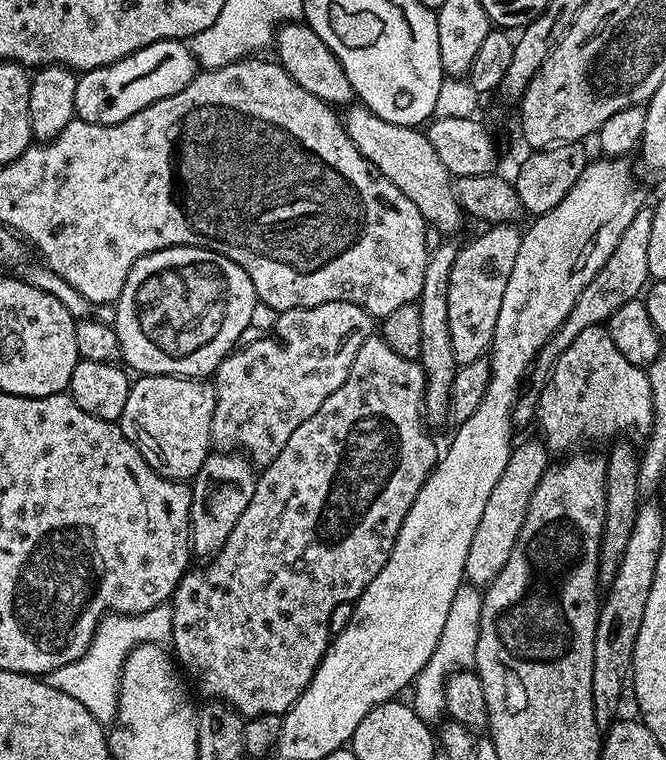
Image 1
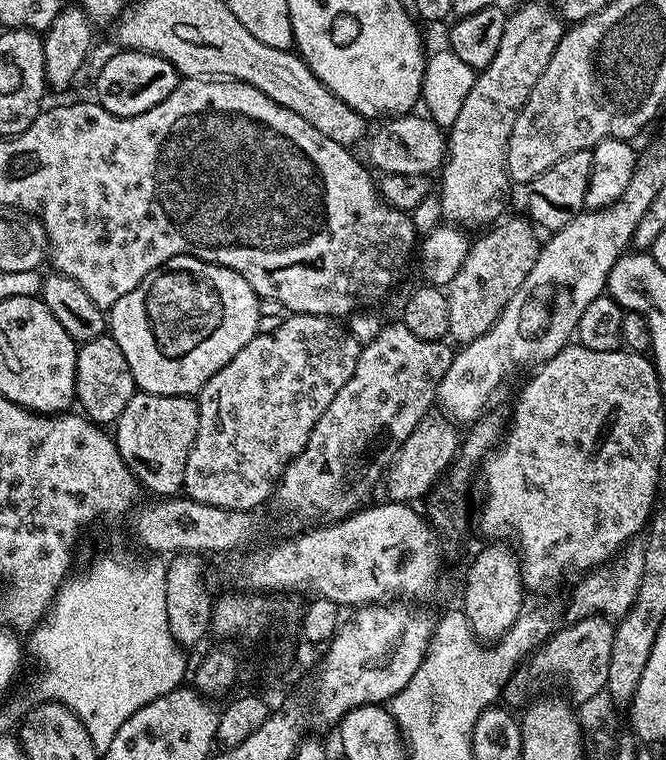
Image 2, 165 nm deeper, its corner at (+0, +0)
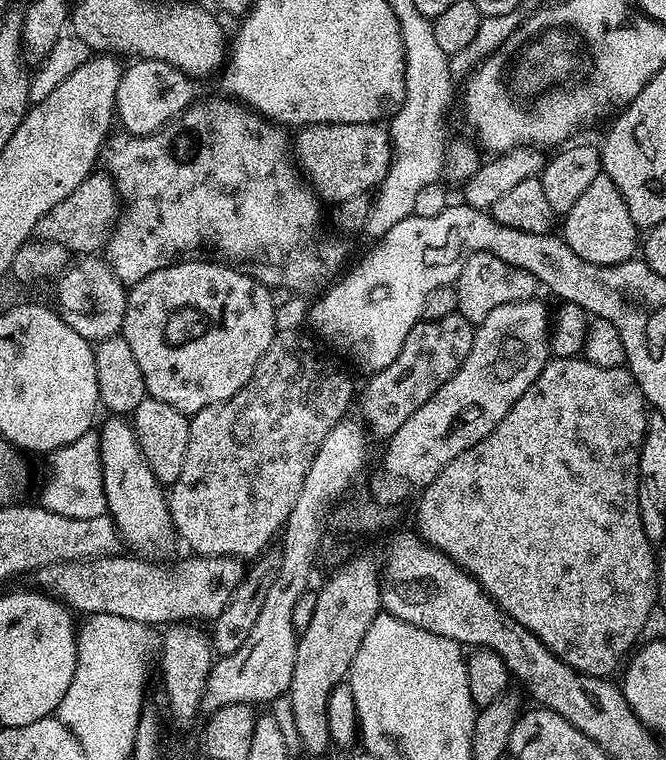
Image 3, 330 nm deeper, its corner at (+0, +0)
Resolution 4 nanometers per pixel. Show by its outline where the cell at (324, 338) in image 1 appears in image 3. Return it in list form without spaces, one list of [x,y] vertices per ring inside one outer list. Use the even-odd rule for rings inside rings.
[[[297,330],[291,332],[277,331],[276,336],[270,342],[268,349],[262,354],[258,366],[252,377],[229,400],[223,400],[217,404],[206,406],[202,410],[191,413],[188,421],[188,445],[186,446],[186,458],[182,462],[182,474],[170,486],[167,493],[168,509],[172,515],[172,526],[177,537],[180,536],[192,547],[191,551],[198,556],[234,556],[256,558],[269,547],[272,539],[277,539],[278,533],[283,529],[288,520],[290,510],[294,510],[294,502],[298,494],[302,494],[302,486],[306,482],[306,470],[310,470],[310,462],[314,462],[314,454],[318,454],[318,446],[330,434],[330,430],[339,420],[349,415],[348,407],[353,407],[354,392],[352,396],[352,380],[332,360],[327,360],[316,349],[317,341],[307,331]]]

